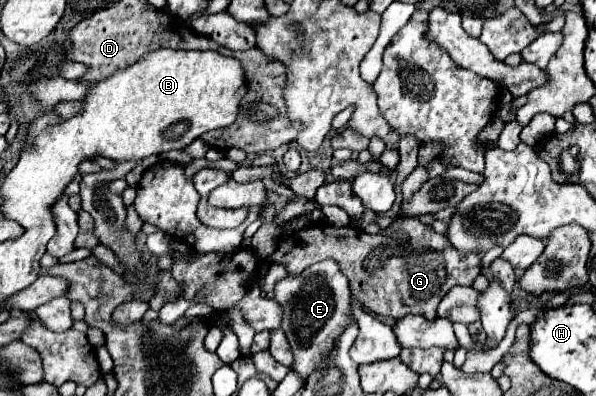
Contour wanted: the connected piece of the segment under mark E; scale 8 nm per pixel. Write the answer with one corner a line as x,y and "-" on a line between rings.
324,260
306,268
300,276
286,276
276,284
274,292
276,300
284,306
282,330
292,346
292,370
306,380
316,370
320,360
332,352
336,336
340,336
340,332
344,332
344,328
348,328
354,320
348,278
340,272
334,260

